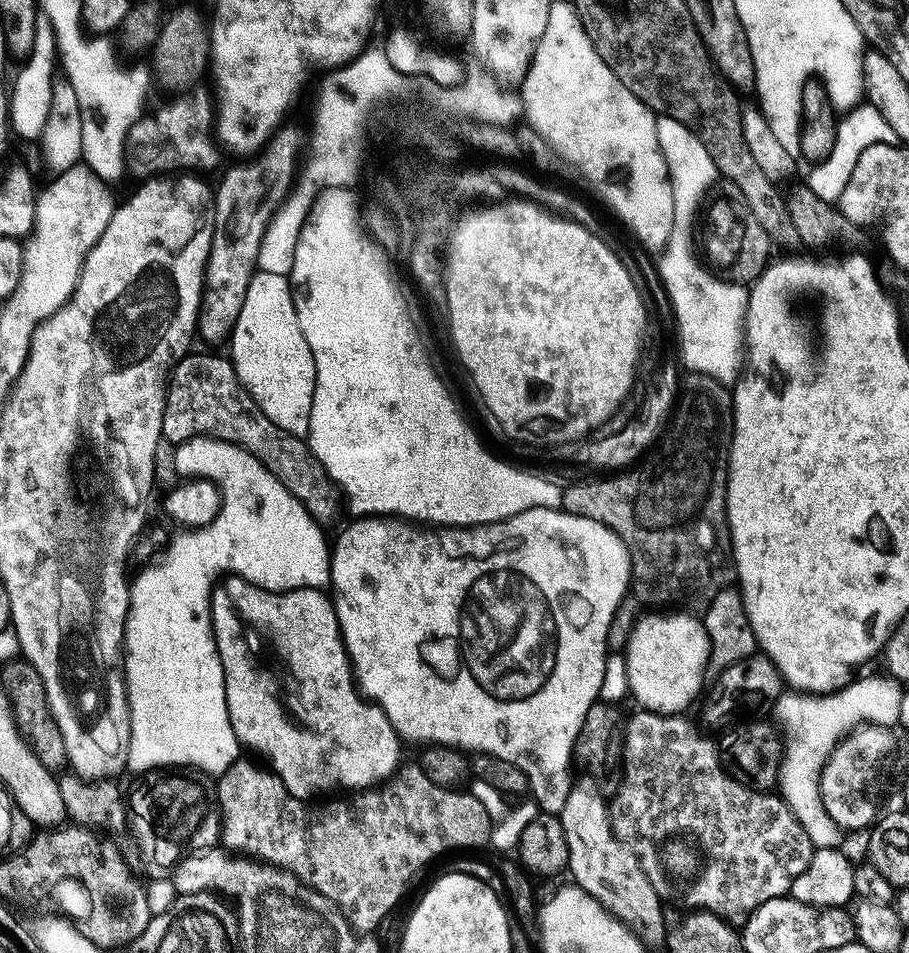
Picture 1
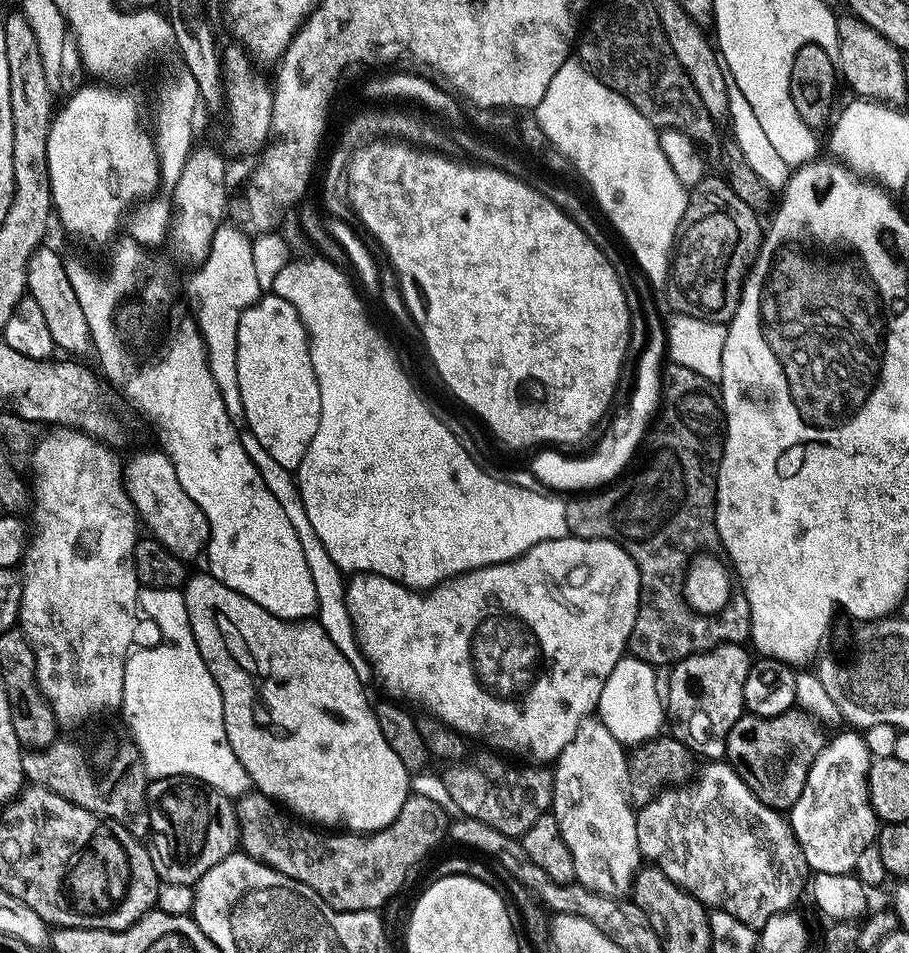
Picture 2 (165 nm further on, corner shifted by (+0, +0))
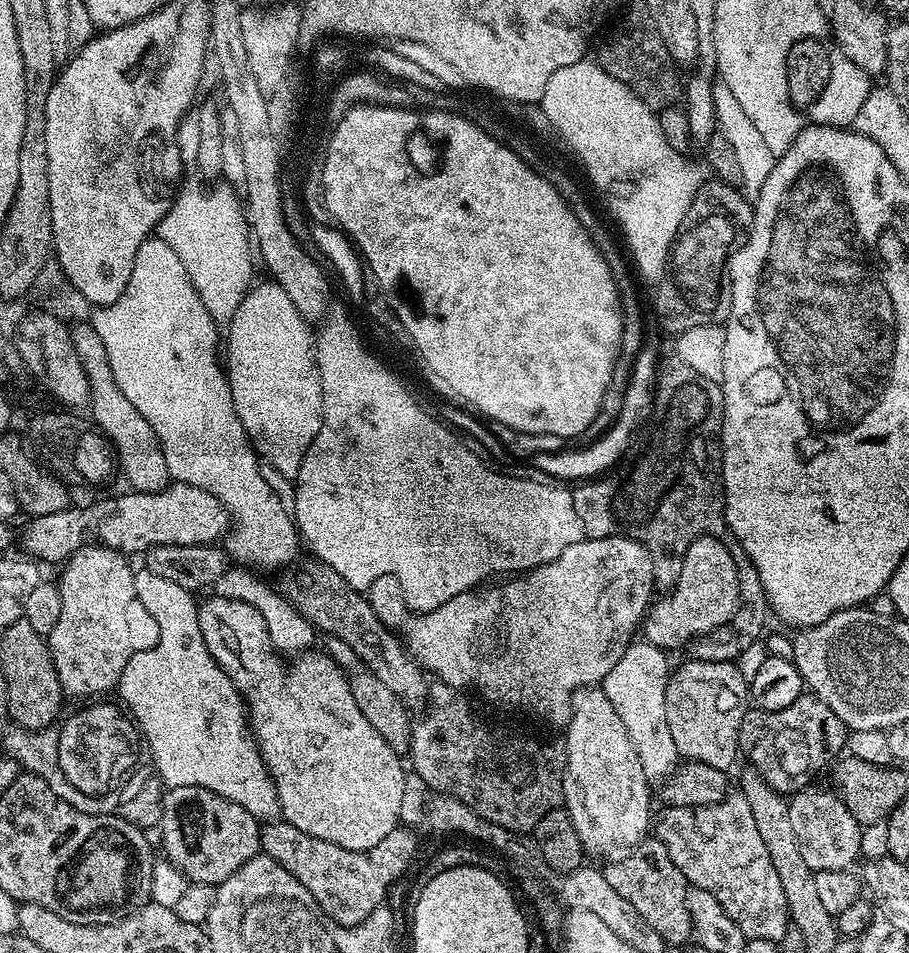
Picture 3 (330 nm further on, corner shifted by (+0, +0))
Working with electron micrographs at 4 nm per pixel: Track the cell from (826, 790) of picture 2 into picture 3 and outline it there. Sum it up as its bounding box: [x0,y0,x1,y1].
[788,786,862,873]

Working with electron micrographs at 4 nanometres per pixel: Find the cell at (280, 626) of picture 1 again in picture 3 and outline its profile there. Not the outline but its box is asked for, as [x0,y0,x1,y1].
[197,594,406,852]

